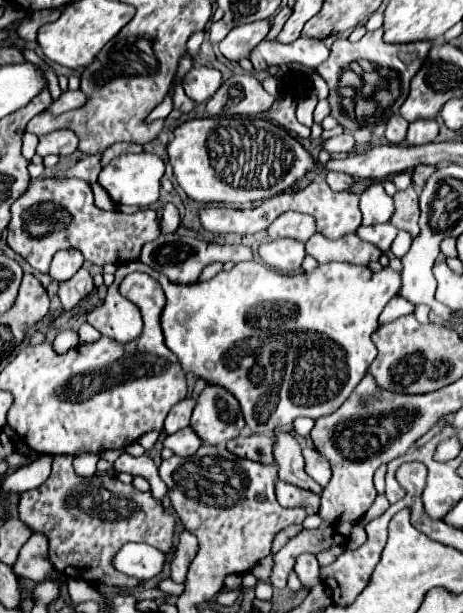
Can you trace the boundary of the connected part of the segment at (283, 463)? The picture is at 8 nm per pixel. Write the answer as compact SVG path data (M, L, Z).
M275 431L275 445L273 445L275 463L279 467L279 479L301 489L309 489L321 493L321 487L305 473L303 469L303 455L301 445L295 435L287 431Z

